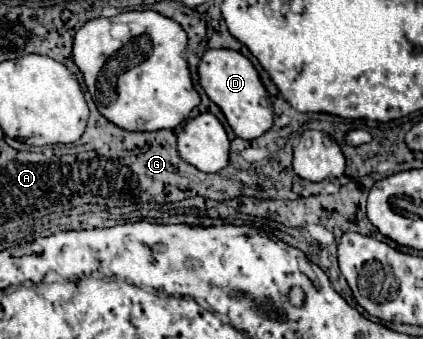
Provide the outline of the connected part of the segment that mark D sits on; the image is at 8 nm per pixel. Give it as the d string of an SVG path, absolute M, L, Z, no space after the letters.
M224 48L208 50L198 64L198 74L200 74L200 84L204 92L214 104L220 106L228 124L236 132L236 136L244 140L254 140L272 128L274 110L272 110L270 94L264 88L258 70L252 66L252 62L244 54L236 50L224 50Z

